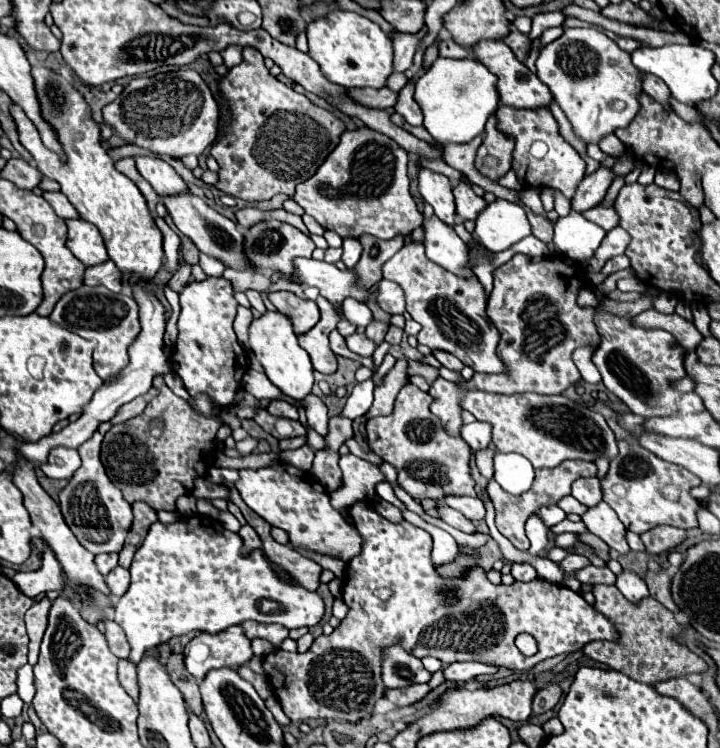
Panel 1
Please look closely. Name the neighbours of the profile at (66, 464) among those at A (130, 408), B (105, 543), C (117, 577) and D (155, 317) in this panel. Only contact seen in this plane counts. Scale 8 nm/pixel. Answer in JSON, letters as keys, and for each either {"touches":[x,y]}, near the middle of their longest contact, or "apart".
{"A":"apart","B":{"touches":[79,466]},"C":"apart","D":{"touches":[53,448]}}

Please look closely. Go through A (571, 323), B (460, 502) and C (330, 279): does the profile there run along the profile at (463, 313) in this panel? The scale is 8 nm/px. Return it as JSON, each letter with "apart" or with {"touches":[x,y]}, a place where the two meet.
{"A":{"touches":[496,345]},"B":"apart","C":"apart"}

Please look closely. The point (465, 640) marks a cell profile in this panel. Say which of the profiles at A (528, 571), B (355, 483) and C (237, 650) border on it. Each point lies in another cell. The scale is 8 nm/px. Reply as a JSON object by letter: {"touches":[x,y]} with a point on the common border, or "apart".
{"A":{"touches":[526,581]},"B":{"touches":[358,500]},"C":{"touches":[244,633]}}

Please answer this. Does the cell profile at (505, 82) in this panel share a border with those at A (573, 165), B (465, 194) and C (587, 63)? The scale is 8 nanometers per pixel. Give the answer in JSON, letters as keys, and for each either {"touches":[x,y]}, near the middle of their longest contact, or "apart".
{"A":{"touches":[524,109]},"B":"apart","C":{"touches":[545,85]}}

